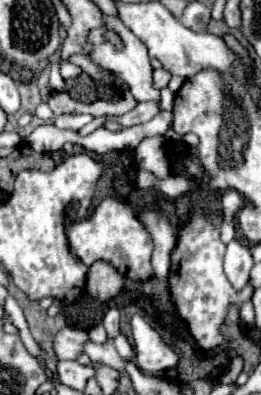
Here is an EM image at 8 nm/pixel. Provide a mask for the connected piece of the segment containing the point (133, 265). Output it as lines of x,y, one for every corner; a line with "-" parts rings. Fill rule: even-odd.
105,198
89,218
83,218
79,222
69,220
67,238
71,252
79,256
79,260
87,266
91,266
95,260
107,260
121,272
121,276
129,280
149,280
153,274
151,270
153,240
145,226
137,220
135,212
131,212
131,206
123,200

